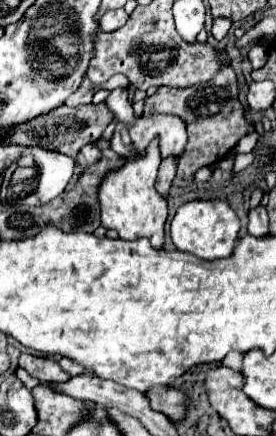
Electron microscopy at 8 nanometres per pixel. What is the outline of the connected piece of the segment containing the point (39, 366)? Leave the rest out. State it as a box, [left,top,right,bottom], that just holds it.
[19,353,69,383]

